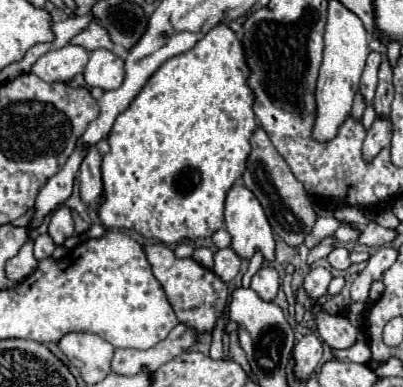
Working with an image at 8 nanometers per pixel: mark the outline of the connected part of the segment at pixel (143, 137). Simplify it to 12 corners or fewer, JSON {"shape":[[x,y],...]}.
{"shape":[[227,25],[117,115],[107,229],[223,227],[255,127]]}

